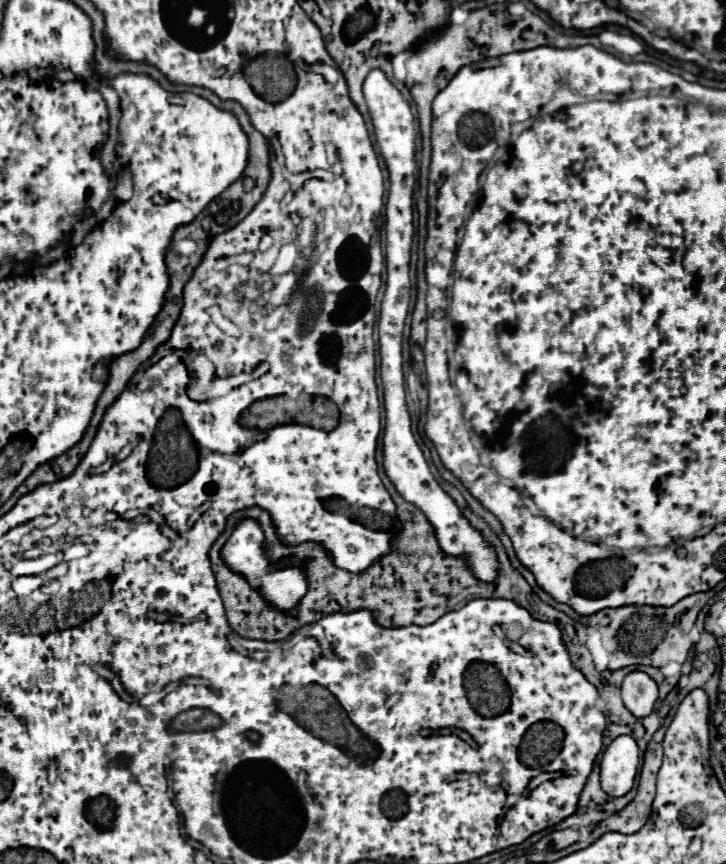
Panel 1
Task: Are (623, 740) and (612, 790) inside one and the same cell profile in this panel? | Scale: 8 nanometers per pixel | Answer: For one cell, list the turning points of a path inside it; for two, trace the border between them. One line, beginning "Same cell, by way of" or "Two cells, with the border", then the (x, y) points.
Same cell, by way of (616, 767), (608, 787)

